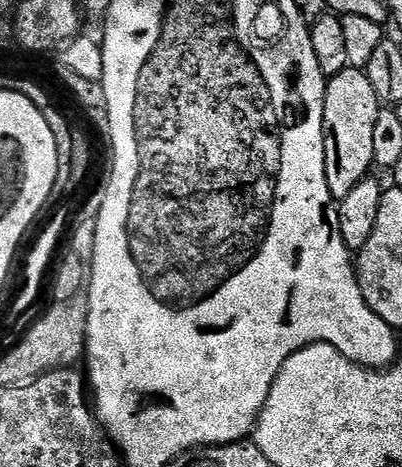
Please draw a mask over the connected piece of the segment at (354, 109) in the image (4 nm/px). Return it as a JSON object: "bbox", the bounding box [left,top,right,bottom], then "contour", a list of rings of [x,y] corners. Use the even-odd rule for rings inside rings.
{"bbox":[323,68,383,202],"contour":[[[344,68],[328,77],[323,102],[323,130],[325,131],[325,173],[327,186],[334,201],[339,202],[370,175],[373,163],[375,118],[383,105],[371,86],[371,78],[359,68]]]}

